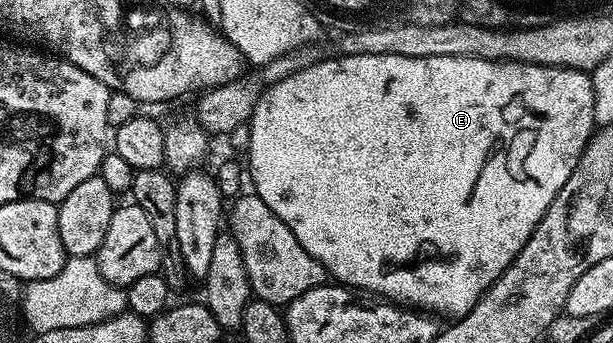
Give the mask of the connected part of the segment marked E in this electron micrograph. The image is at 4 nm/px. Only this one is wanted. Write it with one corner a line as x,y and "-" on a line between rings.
362,53
361,55
337,54
335,58
321,58
309,67
303,67
301,71
288,75
282,81
263,88
260,99
256,102
254,113
246,124
250,129
250,147
246,154
246,160
248,160
248,163
246,162
246,171
250,176
251,186
252,183
256,186
253,187
254,193
262,201
266,201
266,205
270,205
270,209
276,216
282,221
286,221
286,225
294,233
294,237
298,237
298,245
302,245
302,249
306,249
306,253
310,253
310,257
314,257
314,261
321,263
325,272
337,284
357,291
371,293
376,297
383,297
385,300
397,305
407,305
424,313
435,313
437,316
452,315
451,317
464,315
470,309
474,309
474,305
488,292
490,285
494,285
494,281
498,281
498,277
502,277
504,270
512,264
514,257
518,257
518,253
524,248
526,241
530,241
538,221
542,221
546,209
550,209
550,201
554,201
558,189
562,189
562,185
566,185
570,173
578,165
578,161
584,152
584,146
592,138
596,127
596,122
594,121
594,89
592,88
591,74
587,71
579,71
570,67
543,67
537,63
486,61
485,59
475,59
474,57
398,57
397,55
387,55
386,53

